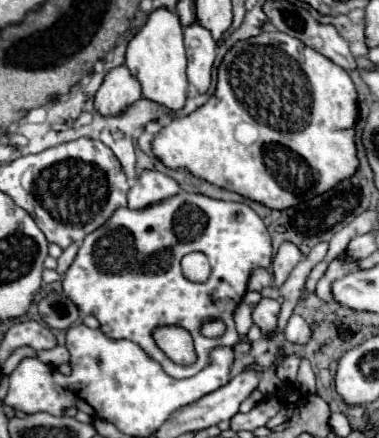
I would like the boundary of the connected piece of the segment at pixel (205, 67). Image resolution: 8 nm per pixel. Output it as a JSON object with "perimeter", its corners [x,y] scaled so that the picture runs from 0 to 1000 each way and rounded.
{"perimeter":[[[512,48],[485,62],[485,103],[496,126],[496,185],[517,199],[522,212],[544,212],[570,130],[570,94],[544,62]]]}

